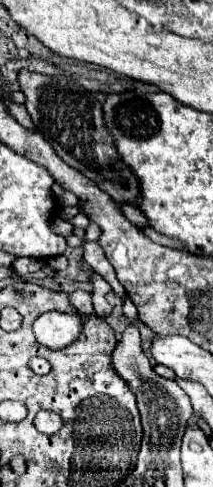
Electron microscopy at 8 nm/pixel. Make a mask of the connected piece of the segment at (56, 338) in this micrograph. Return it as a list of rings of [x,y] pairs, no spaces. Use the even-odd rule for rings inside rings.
[[[49,311],[33,323],[33,333],[37,343],[41,343],[43,347],[61,351],[81,337],[83,319],[77,313]]]

